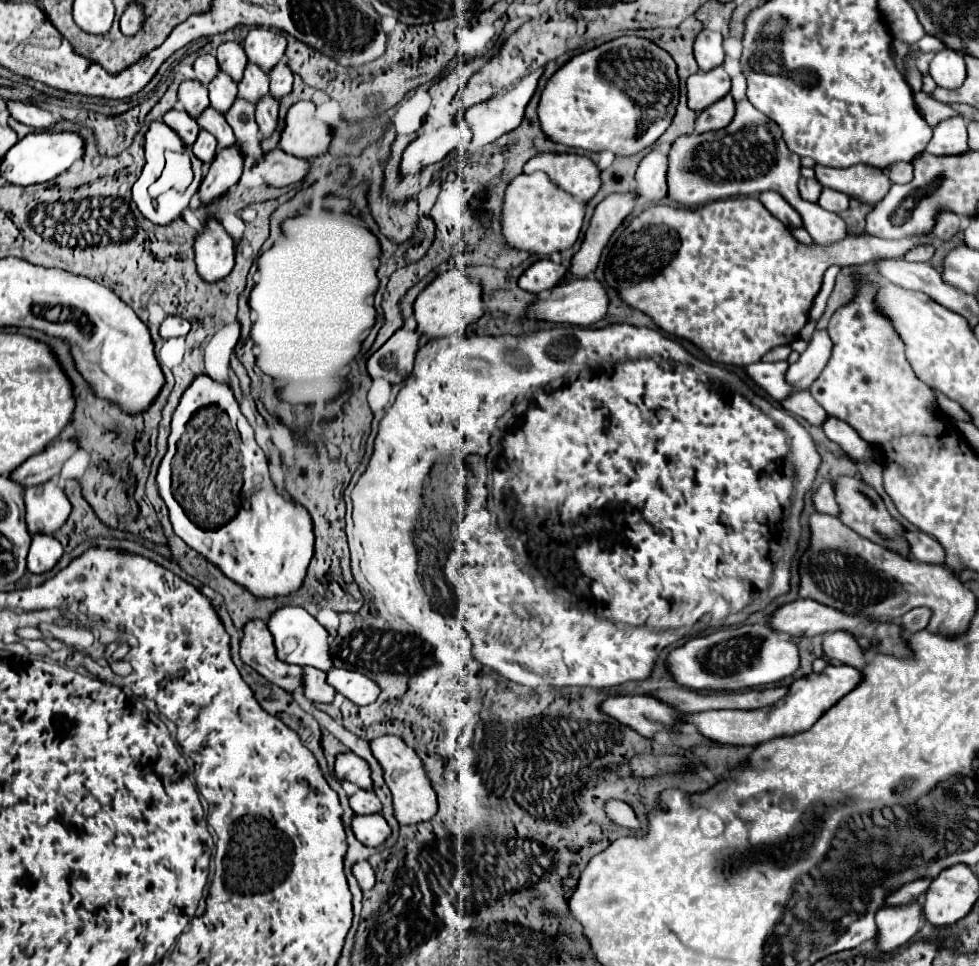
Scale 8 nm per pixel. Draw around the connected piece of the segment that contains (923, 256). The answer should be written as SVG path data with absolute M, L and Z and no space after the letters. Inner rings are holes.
M917 246L917 248L909 250L903 258L909 262L927 262L933 256L933 250L935 250L935 246Z

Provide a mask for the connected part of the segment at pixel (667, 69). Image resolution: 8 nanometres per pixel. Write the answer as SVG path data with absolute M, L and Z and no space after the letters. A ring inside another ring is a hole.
M621 36L561 66L541 94L537 116L551 142L585 152L609 150L615 156L633 156L669 128L677 102L679 78L673 58L645 38Z

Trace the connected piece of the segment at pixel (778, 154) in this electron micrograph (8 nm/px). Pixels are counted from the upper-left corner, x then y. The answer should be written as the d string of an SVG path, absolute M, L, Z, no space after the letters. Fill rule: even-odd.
M741 100L737 102L735 118L725 130L677 138L669 150L669 196L687 208L693 208L713 200L775 190L801 214L803 228L811 234L815 244L827 246L843 240L847 236L845 222L837 214L831 214L817 203L804 201L800 197L797 185L801 178L801 159L787 150L783 138L777 136L775 130L779 130L775 122L755 110L747 100Z

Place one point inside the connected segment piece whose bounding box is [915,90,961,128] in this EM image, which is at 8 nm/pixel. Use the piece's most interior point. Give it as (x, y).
(933, 112)

